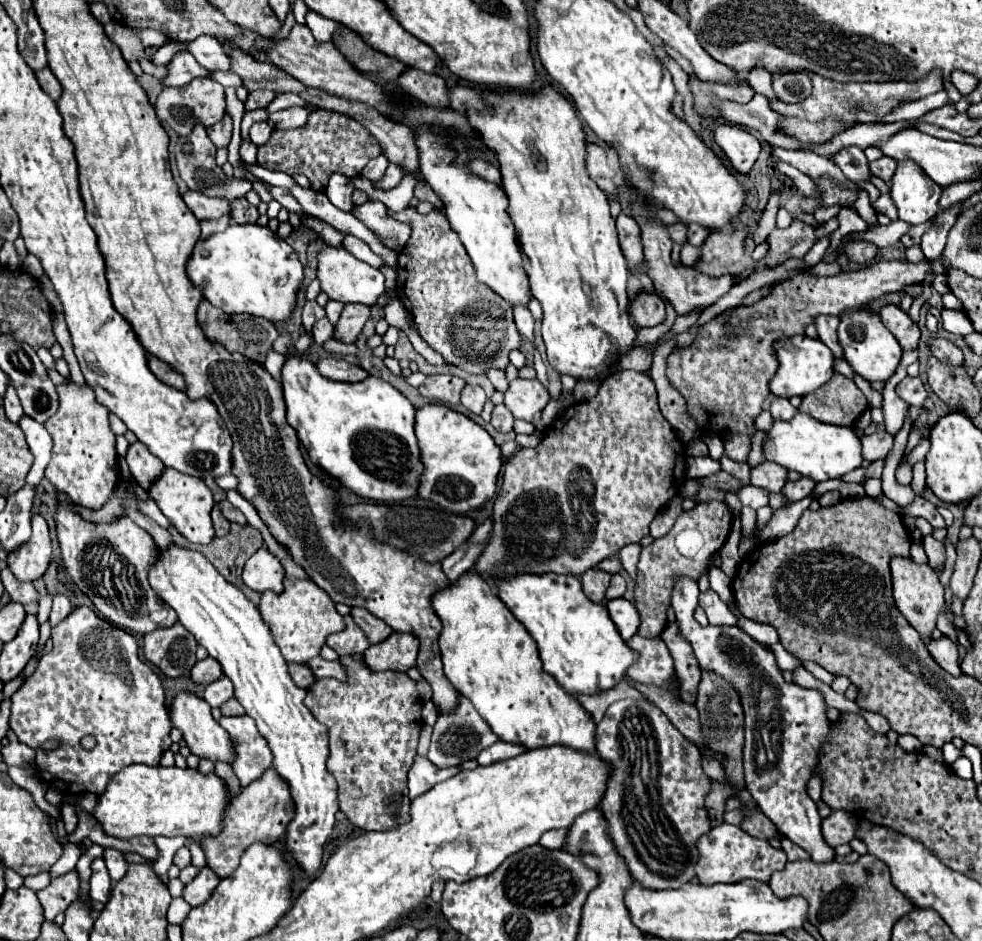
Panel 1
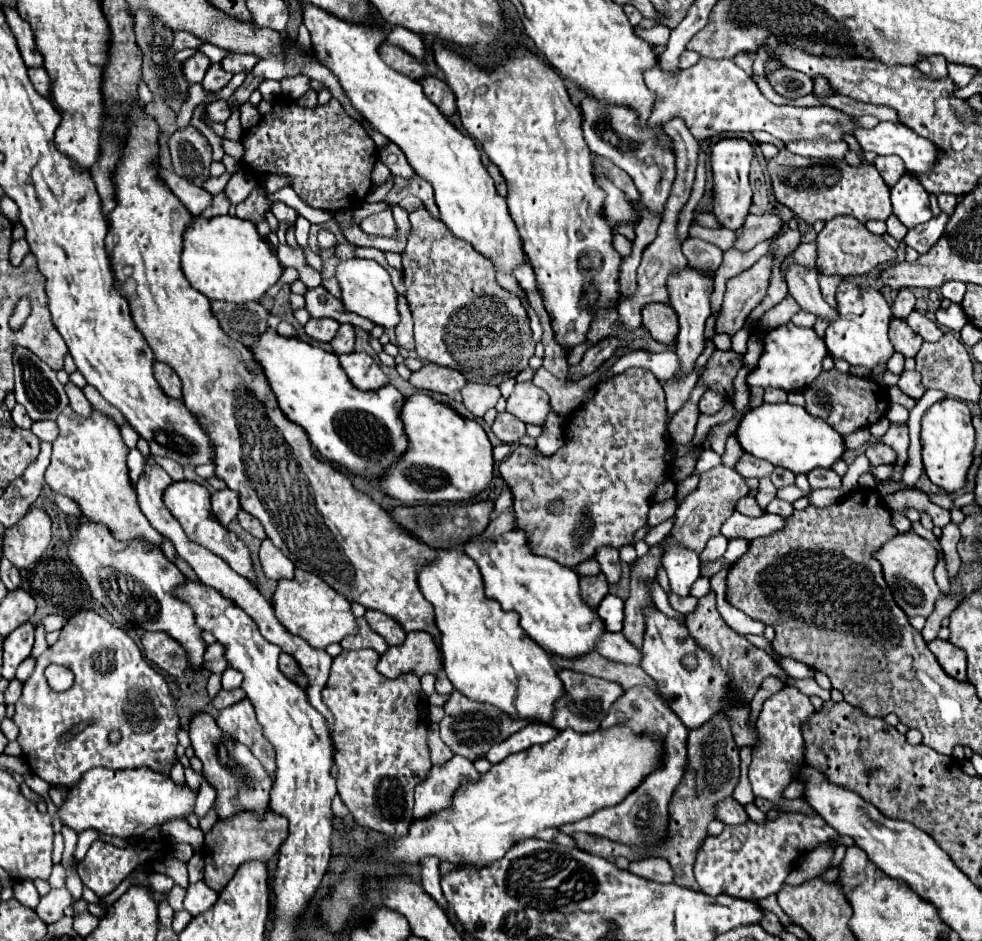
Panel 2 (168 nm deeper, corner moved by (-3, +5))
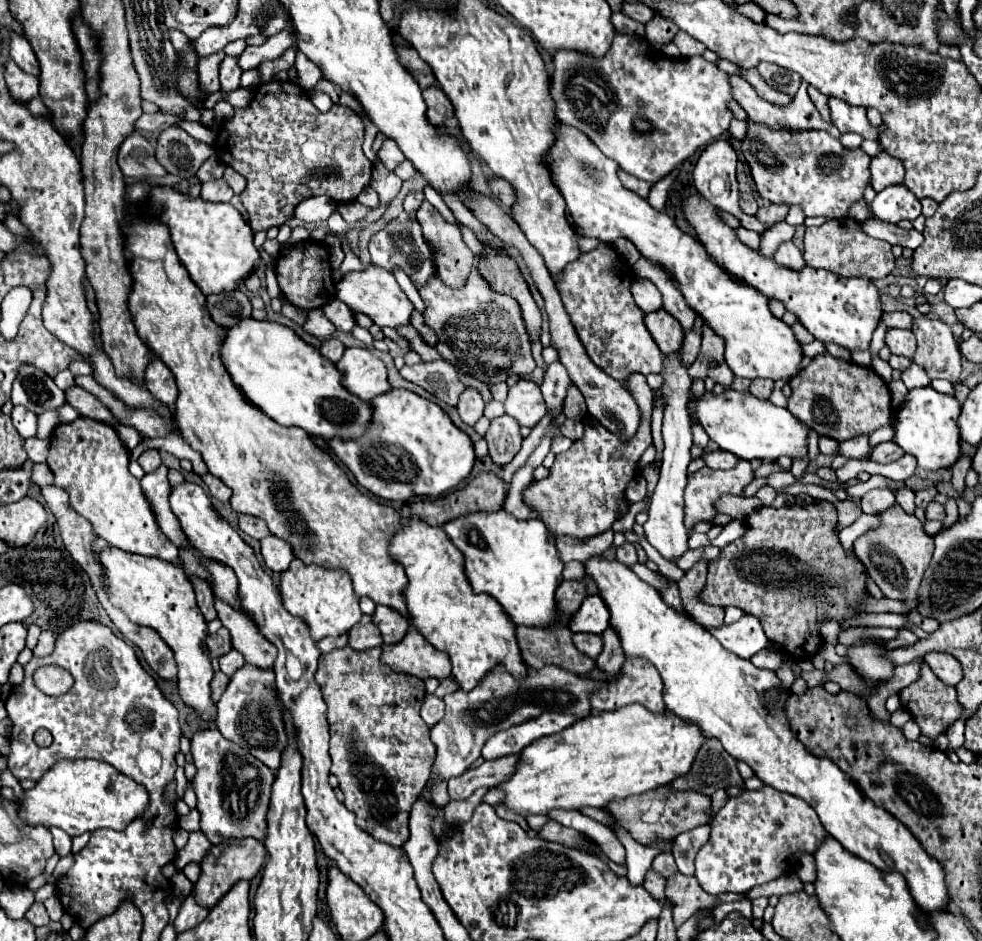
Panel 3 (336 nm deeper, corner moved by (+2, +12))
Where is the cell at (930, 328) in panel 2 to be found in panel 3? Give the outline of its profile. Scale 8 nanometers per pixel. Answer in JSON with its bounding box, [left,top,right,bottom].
[883,311,913,329]

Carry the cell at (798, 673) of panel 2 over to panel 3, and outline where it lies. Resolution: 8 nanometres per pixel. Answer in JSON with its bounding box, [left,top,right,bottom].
[751,649,783,671]

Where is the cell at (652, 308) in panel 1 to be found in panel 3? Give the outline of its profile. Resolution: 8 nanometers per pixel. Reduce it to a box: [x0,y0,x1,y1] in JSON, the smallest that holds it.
[645,309,685,355]

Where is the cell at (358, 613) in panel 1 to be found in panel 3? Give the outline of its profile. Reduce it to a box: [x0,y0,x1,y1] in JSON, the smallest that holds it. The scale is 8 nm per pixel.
[373,605,409,643]

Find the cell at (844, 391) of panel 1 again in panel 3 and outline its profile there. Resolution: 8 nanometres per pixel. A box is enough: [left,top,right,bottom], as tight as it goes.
[789,353,891,441]

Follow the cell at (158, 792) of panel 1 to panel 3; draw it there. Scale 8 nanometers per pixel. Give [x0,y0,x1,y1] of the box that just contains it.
[19,759,147,837]

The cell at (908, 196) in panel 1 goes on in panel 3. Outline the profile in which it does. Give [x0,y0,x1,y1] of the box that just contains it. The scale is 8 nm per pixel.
[871,185,921,223]

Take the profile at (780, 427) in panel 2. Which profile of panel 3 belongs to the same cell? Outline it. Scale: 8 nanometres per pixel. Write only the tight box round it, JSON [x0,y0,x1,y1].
[689,391,811,459]

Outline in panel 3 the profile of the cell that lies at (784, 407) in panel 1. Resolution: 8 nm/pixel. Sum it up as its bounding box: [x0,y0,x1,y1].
[749,379,773,399]

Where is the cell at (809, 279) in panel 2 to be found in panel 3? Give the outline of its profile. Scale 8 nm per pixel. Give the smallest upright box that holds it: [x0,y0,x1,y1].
[775,243,805,271]

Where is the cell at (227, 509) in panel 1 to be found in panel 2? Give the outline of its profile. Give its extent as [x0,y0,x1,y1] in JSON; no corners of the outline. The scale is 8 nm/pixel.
[238,512,266,540]

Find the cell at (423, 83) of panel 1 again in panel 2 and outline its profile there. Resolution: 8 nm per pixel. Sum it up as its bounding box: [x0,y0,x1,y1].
[420,76,456,118]

